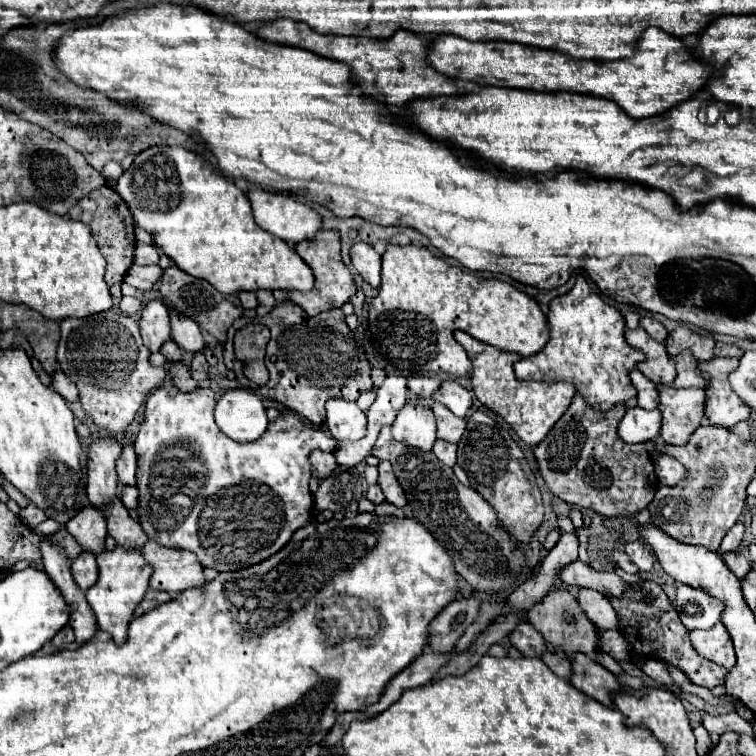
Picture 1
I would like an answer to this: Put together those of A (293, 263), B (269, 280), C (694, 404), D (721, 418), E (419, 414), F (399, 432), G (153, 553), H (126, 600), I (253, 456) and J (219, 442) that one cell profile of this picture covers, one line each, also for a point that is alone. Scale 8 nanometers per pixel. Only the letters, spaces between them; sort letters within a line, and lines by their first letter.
A B
C
D
E F
G
H
I J

